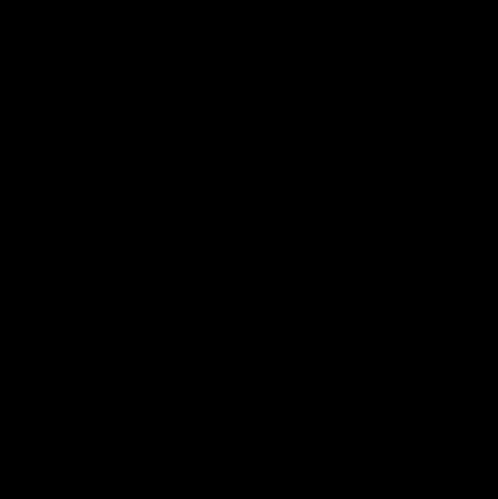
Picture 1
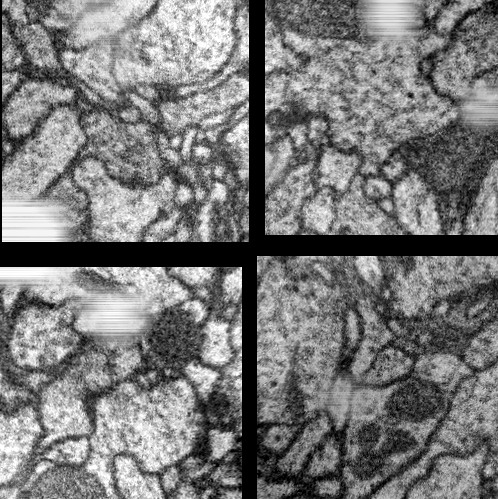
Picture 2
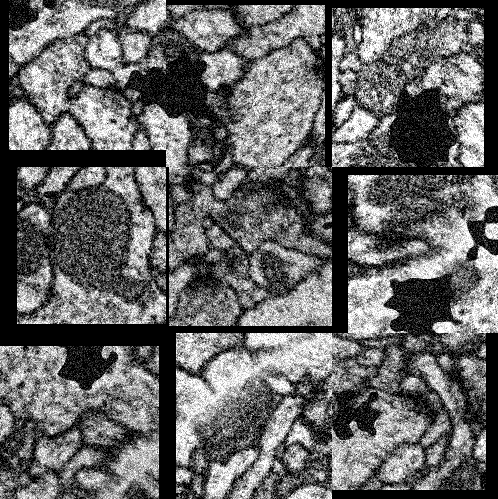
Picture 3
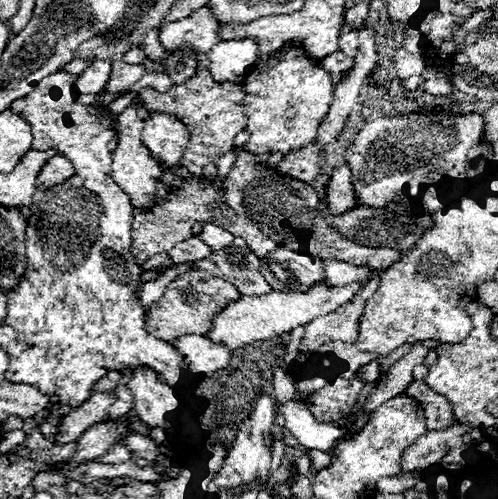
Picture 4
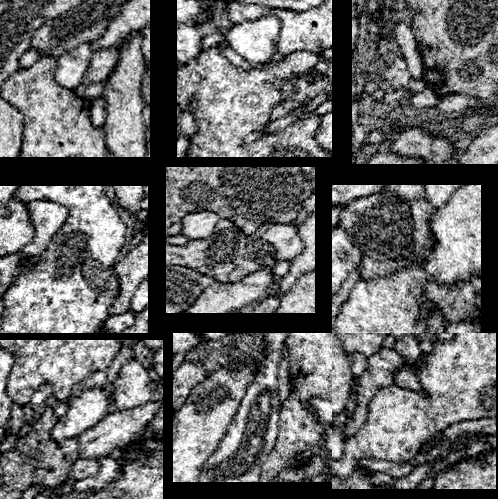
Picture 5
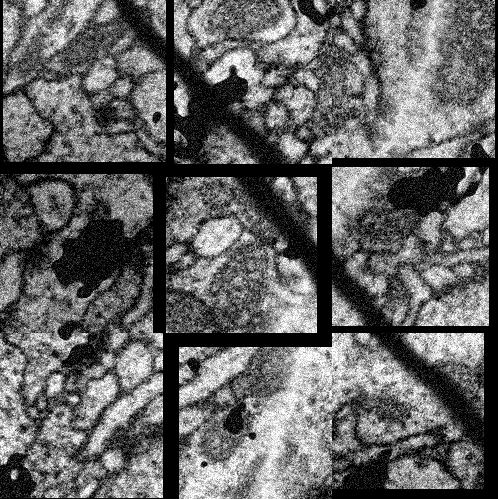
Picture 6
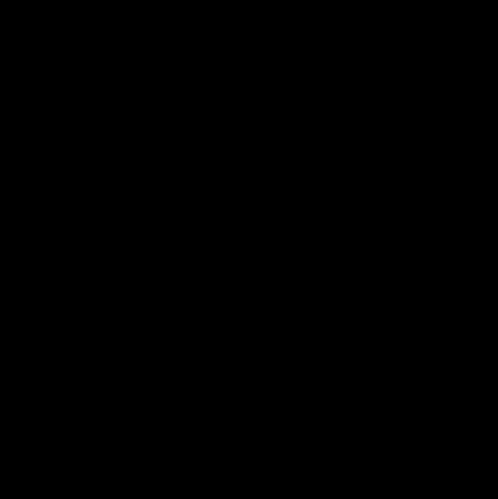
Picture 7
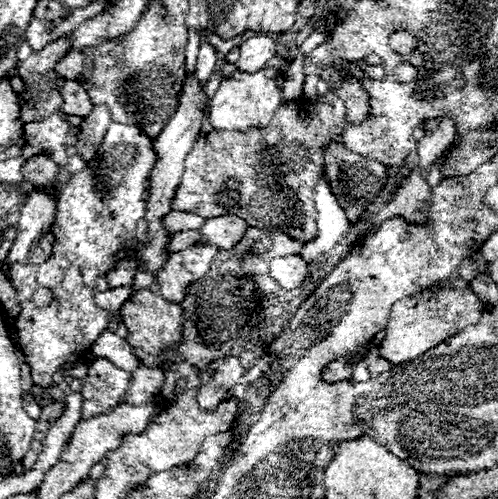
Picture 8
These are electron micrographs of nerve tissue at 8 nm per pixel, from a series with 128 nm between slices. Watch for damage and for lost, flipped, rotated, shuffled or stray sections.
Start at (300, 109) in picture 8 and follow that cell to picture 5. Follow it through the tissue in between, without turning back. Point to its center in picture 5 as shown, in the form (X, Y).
(251, 174)

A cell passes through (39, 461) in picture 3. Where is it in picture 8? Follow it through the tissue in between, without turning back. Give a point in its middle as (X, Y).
(108, 382)

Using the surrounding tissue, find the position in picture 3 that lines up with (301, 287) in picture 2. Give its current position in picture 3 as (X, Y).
(294, 45)

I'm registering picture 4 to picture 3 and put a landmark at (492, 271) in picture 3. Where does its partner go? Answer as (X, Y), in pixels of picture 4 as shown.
(457, 261)

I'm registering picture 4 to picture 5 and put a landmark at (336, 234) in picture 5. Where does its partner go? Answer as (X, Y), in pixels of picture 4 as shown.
(357, 232)

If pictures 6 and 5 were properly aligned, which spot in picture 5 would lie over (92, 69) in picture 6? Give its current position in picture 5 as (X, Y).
(59, 59)

